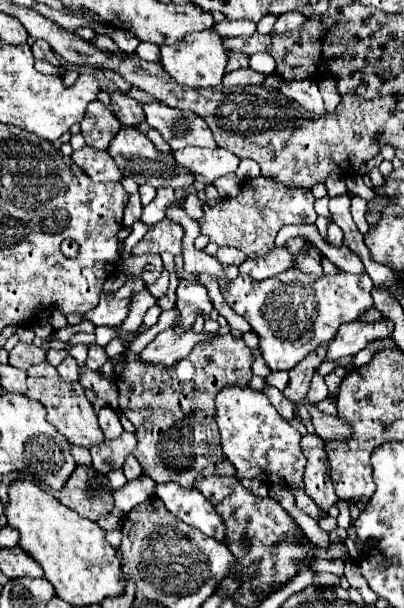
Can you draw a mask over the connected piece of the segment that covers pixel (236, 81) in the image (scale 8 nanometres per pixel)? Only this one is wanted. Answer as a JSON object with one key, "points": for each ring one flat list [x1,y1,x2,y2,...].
{"points":[[241,68,241,70,235,70,235,72,229,72,223,76,223,86,245,86,245,84,263,84,265,78,269,76,275,76,279,78,275,72,273,74,261,74,257,70,251,70,251,68]]}

